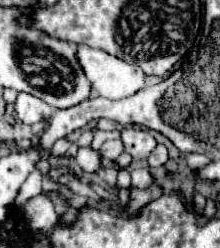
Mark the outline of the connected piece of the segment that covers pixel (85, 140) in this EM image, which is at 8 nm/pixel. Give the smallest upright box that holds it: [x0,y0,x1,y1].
[65,129,95,158]

